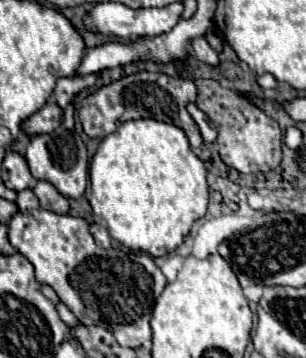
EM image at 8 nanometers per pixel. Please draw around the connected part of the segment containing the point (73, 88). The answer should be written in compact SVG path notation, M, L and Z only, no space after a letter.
M99 73L89 74L81 77L83 78L77 78L77 76L74 76L57 79L53 96L56 99L56 103L63 110L66 109L67 105L76 93L85 89L86 87L92 86L97 81Z

